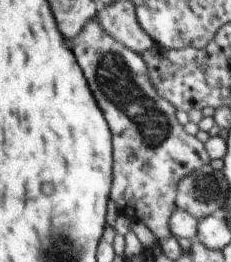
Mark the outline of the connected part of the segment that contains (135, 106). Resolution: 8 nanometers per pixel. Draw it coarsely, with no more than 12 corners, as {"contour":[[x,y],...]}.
{"contour":[[95,17],[72,51],[111,132],[110,199],[158,240],[211,162]]}

